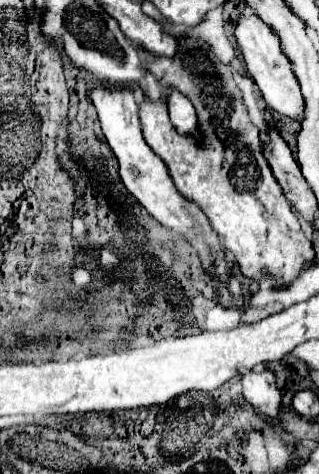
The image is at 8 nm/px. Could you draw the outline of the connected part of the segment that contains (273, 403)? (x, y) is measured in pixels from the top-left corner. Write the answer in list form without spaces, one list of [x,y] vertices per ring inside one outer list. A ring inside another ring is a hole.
[[[269,369],[263,371],[247,371],[241,377],[243,397],[257,411],[267,417],[275,417],[281,407],[281,395],[275,387],[275,375]]]

